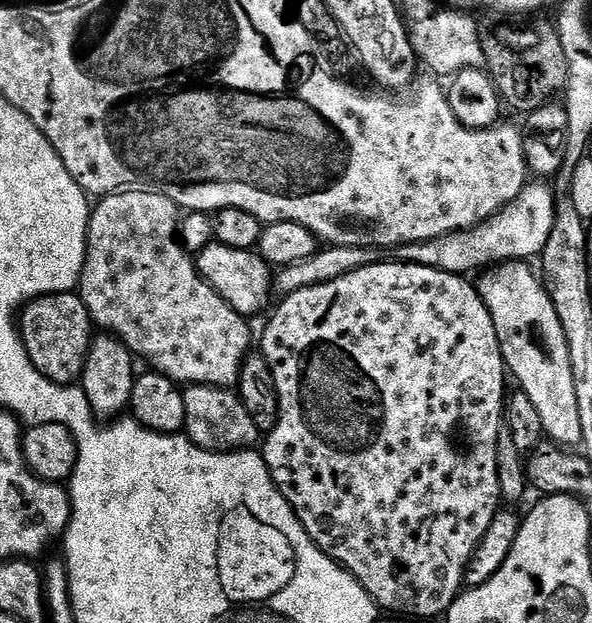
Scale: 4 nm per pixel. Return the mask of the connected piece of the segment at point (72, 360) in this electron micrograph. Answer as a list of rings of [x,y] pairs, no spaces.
[[[76,291],[57,292],[53,296],[41,296],[38,300],[31,300],[19,313],[19,331],[21,341],[39,374],[46,376],[56,384],[76,385],[83,374],[83,366],[87,362],[89,347],[95,339],[95,325],[89,317],[87,306]]]

